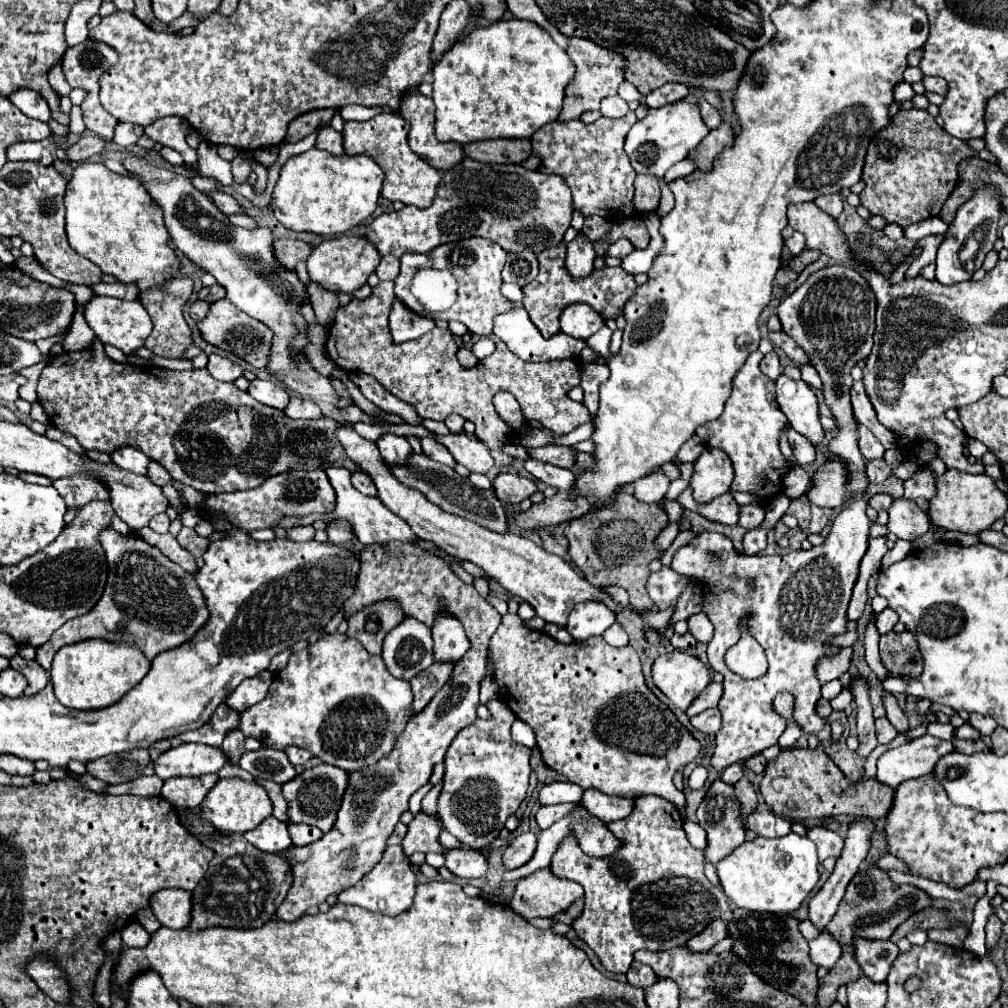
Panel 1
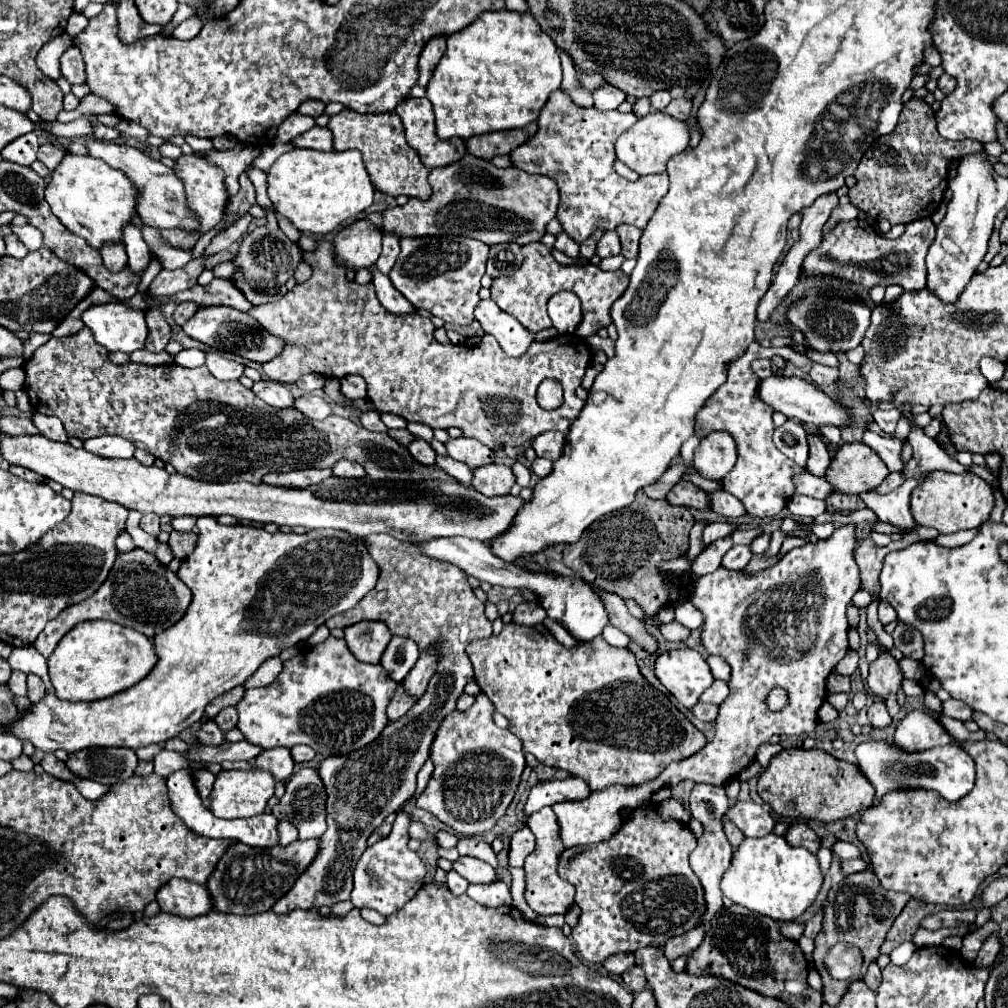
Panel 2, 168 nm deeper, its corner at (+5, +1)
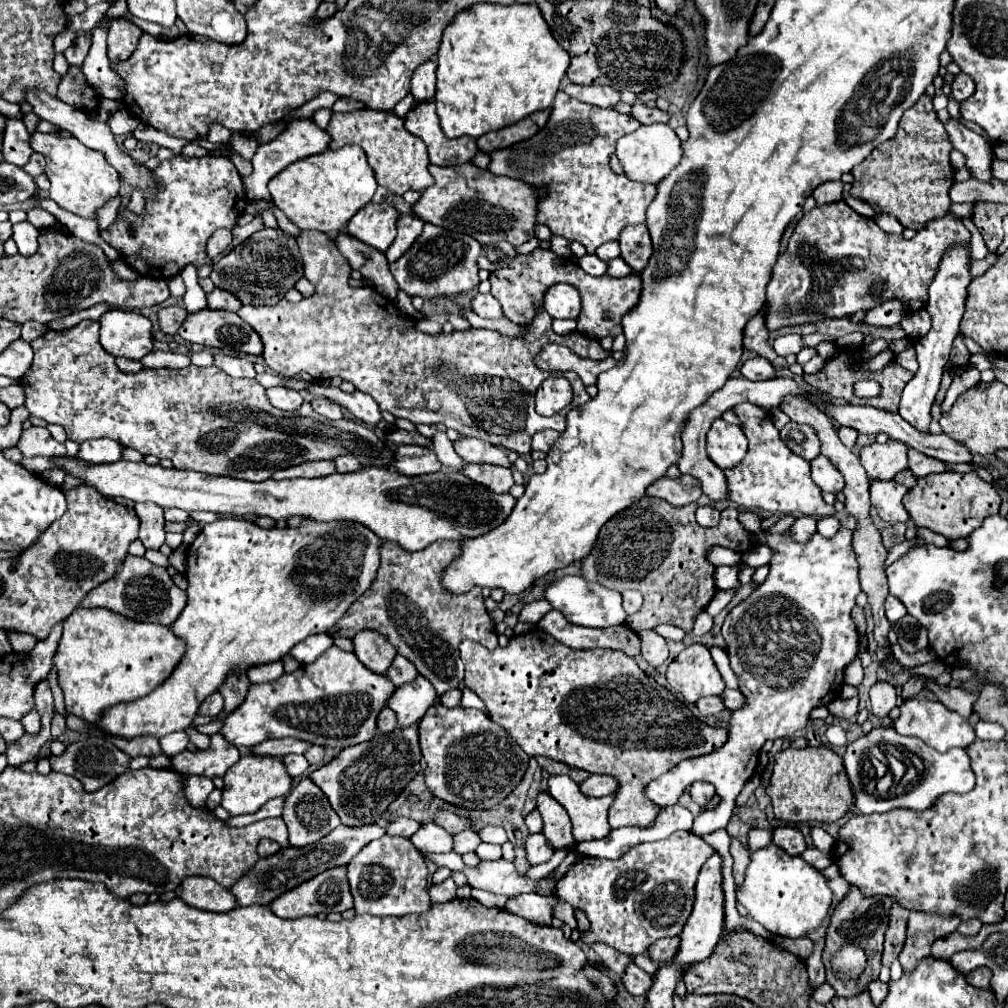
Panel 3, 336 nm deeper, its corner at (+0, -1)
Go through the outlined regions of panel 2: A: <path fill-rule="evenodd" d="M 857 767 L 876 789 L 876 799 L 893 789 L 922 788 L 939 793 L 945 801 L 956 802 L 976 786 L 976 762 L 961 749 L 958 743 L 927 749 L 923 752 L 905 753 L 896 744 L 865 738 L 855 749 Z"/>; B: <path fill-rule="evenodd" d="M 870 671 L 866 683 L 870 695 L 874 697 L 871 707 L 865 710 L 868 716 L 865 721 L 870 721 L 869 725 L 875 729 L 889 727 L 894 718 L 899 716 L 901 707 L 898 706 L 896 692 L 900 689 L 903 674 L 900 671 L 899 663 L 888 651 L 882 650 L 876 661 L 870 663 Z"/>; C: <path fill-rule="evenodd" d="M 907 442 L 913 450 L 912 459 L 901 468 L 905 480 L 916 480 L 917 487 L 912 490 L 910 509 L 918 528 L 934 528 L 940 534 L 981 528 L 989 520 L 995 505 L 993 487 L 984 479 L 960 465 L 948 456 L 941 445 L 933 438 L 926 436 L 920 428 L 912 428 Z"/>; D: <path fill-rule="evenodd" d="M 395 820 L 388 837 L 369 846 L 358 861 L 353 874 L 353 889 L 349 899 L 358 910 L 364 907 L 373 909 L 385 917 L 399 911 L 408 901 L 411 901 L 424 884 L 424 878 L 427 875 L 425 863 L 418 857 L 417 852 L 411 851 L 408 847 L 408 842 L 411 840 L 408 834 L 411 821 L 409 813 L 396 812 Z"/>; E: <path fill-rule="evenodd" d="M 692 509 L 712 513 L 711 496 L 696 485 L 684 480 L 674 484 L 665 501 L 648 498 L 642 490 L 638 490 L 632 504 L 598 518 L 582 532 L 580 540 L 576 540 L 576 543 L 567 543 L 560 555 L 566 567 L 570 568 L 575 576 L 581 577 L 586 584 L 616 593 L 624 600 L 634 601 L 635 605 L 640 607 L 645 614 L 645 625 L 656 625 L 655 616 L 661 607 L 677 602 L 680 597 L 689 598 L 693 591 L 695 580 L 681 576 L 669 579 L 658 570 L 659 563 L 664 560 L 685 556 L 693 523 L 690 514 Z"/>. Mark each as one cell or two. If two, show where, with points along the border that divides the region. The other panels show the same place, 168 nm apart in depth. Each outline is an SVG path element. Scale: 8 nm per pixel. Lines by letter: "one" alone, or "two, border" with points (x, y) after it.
A: one
B: two, border (876, 700), (879, 699), (885, 705), (888, 714), (893, 719)
C: two, border (968, 472), (959, 473), (955, 470), (935, 469), (918, 482)
D: one
E: two, border (666, 500), (672, 504), (683, 505), (689, 510)

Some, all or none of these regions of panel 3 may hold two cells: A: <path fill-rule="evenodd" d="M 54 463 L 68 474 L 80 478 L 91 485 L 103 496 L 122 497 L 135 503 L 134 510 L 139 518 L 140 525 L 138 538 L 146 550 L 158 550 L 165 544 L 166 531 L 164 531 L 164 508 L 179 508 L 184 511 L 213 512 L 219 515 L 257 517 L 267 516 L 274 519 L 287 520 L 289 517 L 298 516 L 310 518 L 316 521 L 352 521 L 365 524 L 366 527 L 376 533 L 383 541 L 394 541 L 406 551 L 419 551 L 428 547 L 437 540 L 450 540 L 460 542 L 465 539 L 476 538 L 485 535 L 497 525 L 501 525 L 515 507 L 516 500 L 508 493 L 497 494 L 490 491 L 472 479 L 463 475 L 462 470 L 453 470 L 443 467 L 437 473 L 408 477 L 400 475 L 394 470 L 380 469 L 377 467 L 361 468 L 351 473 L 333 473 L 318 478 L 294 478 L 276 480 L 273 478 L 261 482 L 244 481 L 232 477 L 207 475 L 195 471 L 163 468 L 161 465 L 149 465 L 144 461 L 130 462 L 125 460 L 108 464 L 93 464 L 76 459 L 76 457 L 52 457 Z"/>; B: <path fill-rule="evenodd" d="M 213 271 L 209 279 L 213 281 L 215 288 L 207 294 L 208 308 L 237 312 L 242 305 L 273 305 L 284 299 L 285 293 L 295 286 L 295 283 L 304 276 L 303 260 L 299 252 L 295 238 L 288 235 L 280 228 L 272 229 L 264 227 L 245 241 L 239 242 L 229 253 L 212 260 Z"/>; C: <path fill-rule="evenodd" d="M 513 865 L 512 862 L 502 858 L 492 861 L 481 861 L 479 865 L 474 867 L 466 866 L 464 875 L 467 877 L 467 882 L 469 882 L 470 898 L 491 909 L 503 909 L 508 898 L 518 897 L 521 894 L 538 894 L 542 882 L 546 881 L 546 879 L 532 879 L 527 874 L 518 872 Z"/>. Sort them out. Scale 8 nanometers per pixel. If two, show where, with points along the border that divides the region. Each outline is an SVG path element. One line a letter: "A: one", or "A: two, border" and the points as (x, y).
A: two, border (135, 504), (138, 501), (150, 501), (163, 508)
B: two, border (215, 287), (217, 286), (230, 292), (242, 304)
C: two, border (470, 888), (473, 886), (489, 890), (493, 893), (504, 894), (508, 897)

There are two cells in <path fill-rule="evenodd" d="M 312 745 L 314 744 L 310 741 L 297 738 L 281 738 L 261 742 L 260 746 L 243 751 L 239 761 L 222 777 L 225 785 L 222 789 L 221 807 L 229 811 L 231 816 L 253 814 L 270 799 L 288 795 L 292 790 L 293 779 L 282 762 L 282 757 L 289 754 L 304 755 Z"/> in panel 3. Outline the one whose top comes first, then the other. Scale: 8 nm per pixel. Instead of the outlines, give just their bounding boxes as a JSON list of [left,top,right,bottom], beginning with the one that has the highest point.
[[248,738,311,757],[221,751,293,816]]

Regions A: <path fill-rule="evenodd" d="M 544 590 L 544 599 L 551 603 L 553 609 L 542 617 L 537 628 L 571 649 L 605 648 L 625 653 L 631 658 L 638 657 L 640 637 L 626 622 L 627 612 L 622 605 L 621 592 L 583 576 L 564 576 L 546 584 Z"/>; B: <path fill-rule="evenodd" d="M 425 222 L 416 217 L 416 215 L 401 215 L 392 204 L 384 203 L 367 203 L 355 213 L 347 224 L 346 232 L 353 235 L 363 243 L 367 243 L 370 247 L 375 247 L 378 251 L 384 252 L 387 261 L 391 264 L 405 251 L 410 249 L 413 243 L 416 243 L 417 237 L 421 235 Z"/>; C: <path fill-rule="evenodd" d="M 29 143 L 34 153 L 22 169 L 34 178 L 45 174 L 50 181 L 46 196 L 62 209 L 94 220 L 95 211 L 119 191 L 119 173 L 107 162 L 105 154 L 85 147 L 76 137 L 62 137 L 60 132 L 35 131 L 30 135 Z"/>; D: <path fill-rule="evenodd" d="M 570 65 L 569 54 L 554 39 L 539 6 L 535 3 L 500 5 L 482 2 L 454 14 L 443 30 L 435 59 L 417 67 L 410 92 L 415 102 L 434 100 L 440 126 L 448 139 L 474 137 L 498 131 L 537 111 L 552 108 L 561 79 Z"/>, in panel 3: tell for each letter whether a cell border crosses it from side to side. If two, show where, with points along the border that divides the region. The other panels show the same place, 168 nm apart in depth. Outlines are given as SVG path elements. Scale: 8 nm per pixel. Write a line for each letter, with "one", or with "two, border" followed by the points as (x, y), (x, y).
A: two, border (553, 609), (557, 609), (569, 621), (581, 626), (602, 628), (625, 622)
B: two, border (401, 215), (396, 222), (396, 235), (383, 251)
C: two, border (34, 152), (36, 151), (44, 159), (44, 173)
D: two, border (435, 59), (435, 79), (434, 99)

